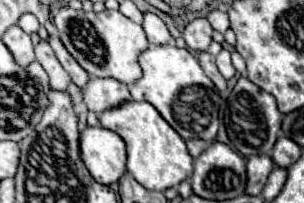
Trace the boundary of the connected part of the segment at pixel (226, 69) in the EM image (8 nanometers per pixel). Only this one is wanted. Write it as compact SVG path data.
M222 50L222 52L216 56L216 64L218 64L220 74L222 74L226 80L230 80L230 78L236 74L236 68L234 68L232 62L230 62L230 52L228 52L228 50Z

